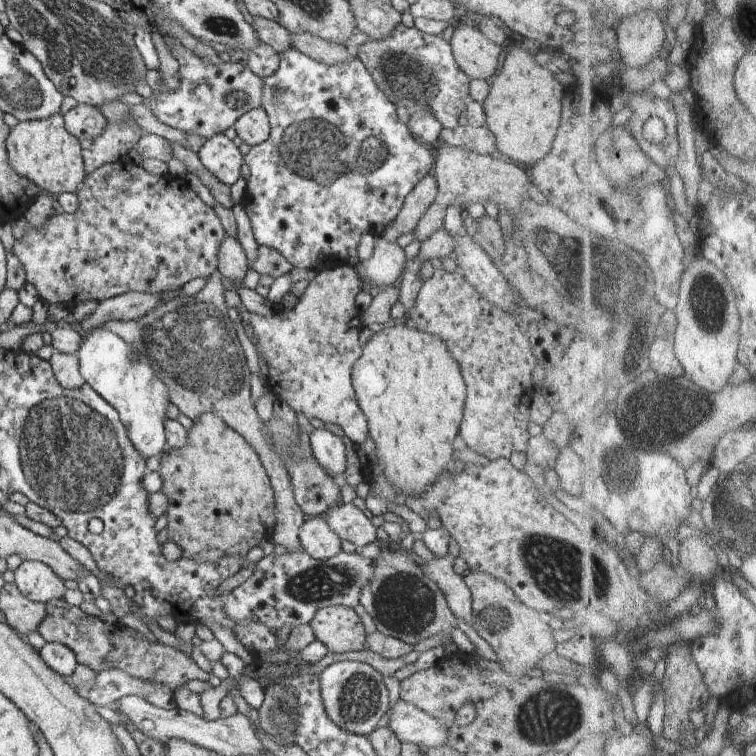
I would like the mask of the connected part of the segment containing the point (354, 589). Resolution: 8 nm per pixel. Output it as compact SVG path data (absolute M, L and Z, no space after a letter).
M304 550L288 551L280 555L271 553L259 560L254 573L228 594L227 613L230 619L239 623L259 620L276 631L282 626L294 628L309 623L314 618L315 612L327 606L342 605L354 609L359 604L364 585L374 576L375 561L364 557L358 550L352 553L340 551L336 556L323 561L313 559Z

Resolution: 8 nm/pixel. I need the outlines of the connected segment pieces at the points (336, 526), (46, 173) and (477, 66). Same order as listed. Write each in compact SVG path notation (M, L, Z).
M343 503L340 506L332 507L332 509L332 512L327 512L326 520L328 526L341 540L352 542L358 549L377 540L377 528L374 527L371 516L360 510L356 504Z
M61 112L45 119L18 121L18 124L9 130L5 143L9 163L20 177L30 180L34 185L38 185L42 192L48 192L55 197L62 193L78 193L86 177L81 155L81 140L66 130Z
M455 23L450 44L456 63L471 80L487 81L496 74L502 48L484 36L479 28Z

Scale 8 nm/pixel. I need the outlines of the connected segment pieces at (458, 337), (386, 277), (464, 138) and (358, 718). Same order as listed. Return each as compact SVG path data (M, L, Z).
M442 267L434 268L434 274L424 281L417 295L416 303L409 312L412 326L427 334L440 338L448 348L466 384L463 420L459 435L467 448L476 454L494 461L500 458L510 459L512 452L526 452L531 436L528 432L529 407L535 388L532 373L537 366L536 357L529 339L521 332L519 325L508 313L483 298L463 277L460 271L446 272Z
M382 235L375 236L375 245L372 256L368 260L358 262L357 274L359 278L370 287L382 290L383 288L393 285L404 268L406 261L405 250L399 246L397 241L390 242Z
M458 126L454 129L443 128L438 136L439 142L470 150L479 154L497 155L496 138L485 127Z
M341 661L326 667L320 674L321 697L329 720L350 733L368 735L378 727L382 716L388 714L391 702L384 676L370 664Z

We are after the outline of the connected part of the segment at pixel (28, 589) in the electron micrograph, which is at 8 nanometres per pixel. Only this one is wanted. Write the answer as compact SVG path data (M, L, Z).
M22 561L14 574L18 590L31 601L47 603L61 598L66 591L63 580L40 561Z

